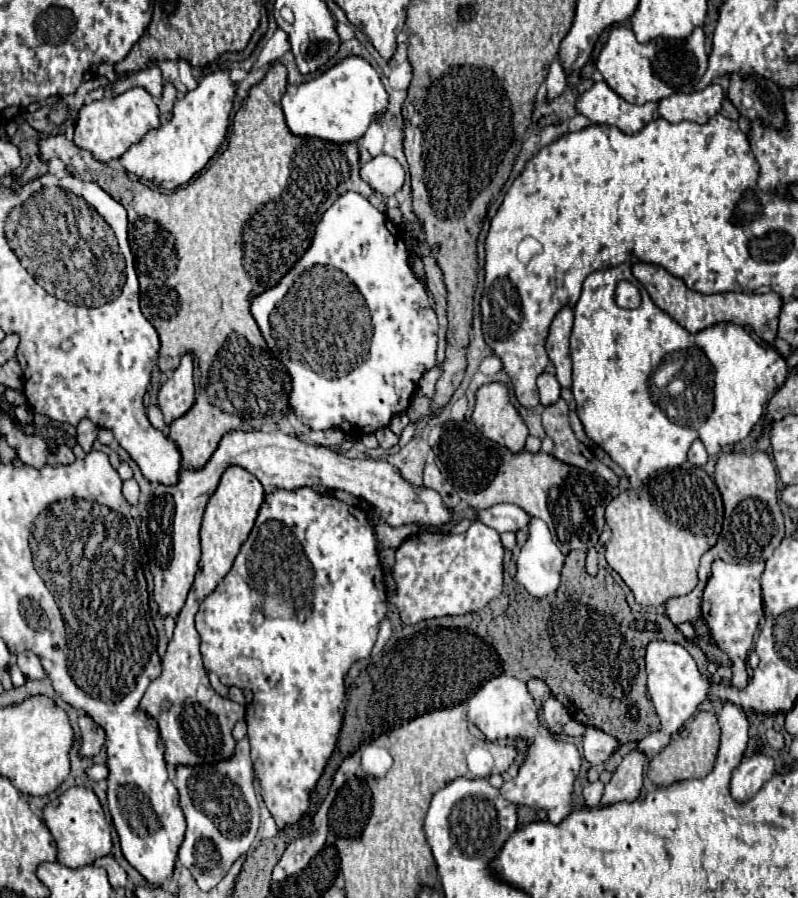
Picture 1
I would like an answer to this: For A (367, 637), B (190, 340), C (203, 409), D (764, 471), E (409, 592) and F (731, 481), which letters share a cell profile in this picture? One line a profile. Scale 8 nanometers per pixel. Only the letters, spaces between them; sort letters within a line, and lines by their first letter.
A
B C
D F
E

